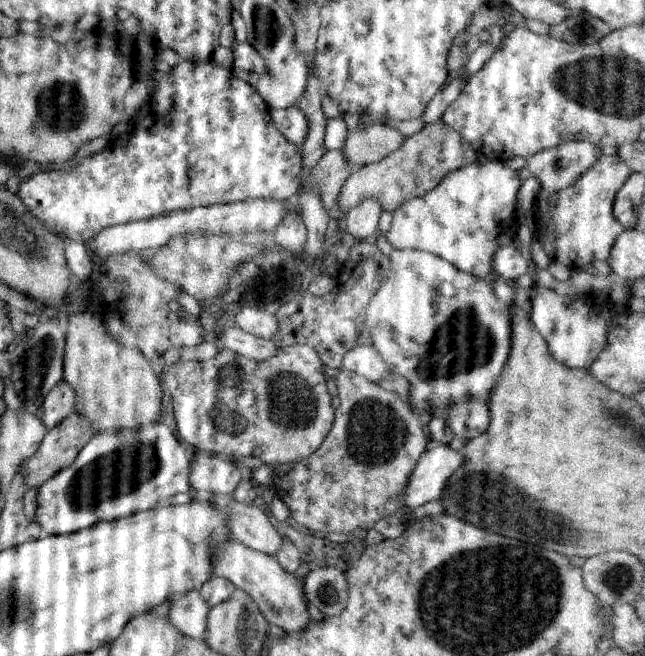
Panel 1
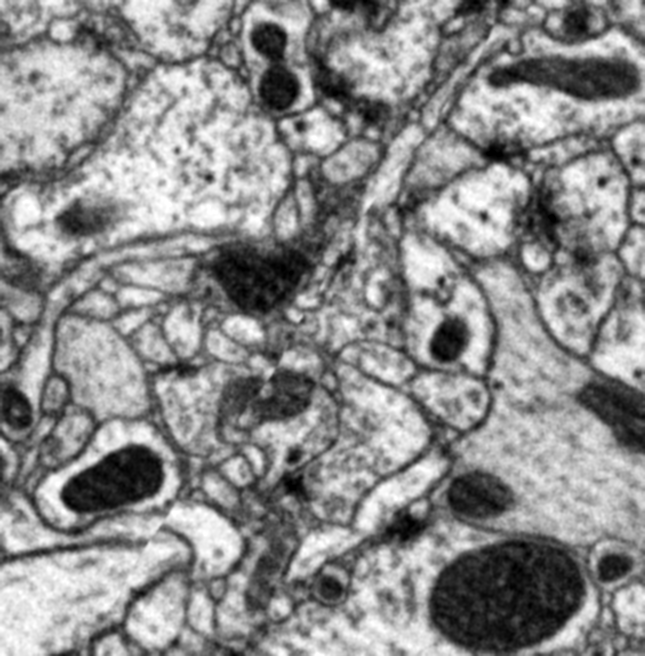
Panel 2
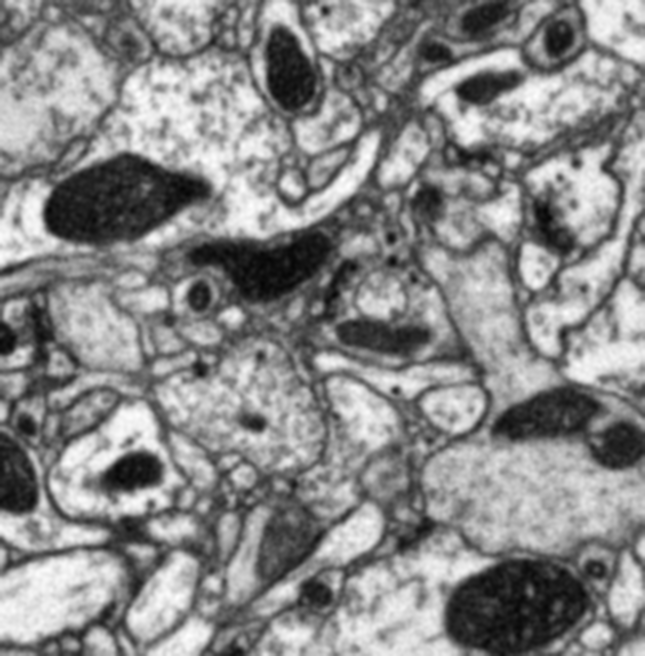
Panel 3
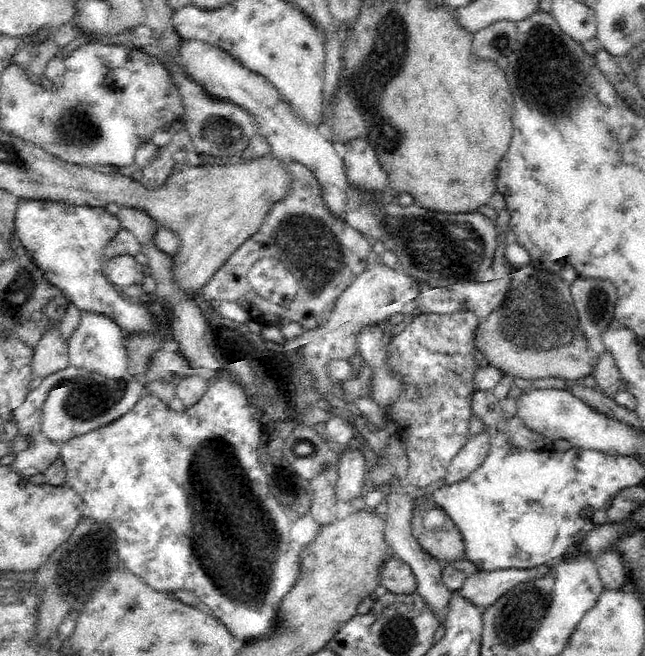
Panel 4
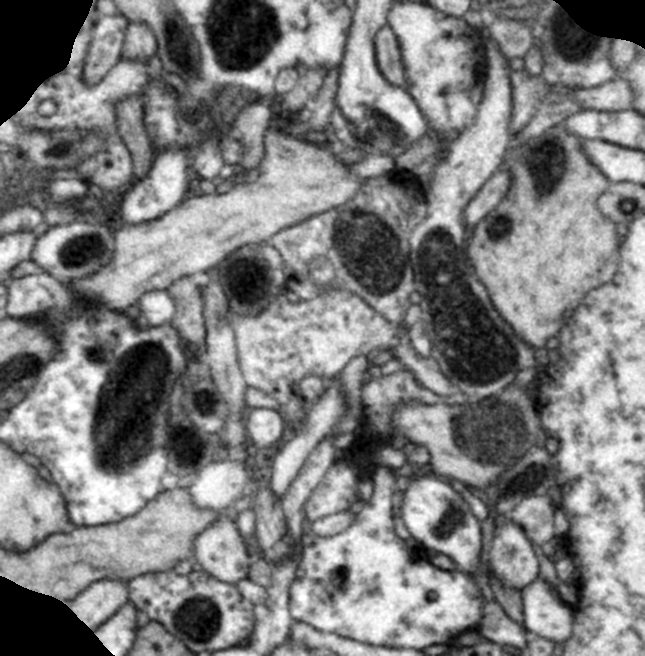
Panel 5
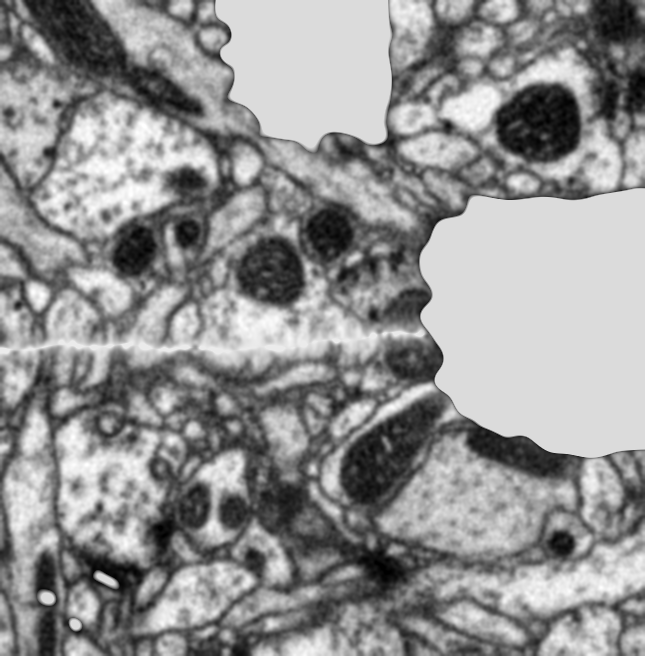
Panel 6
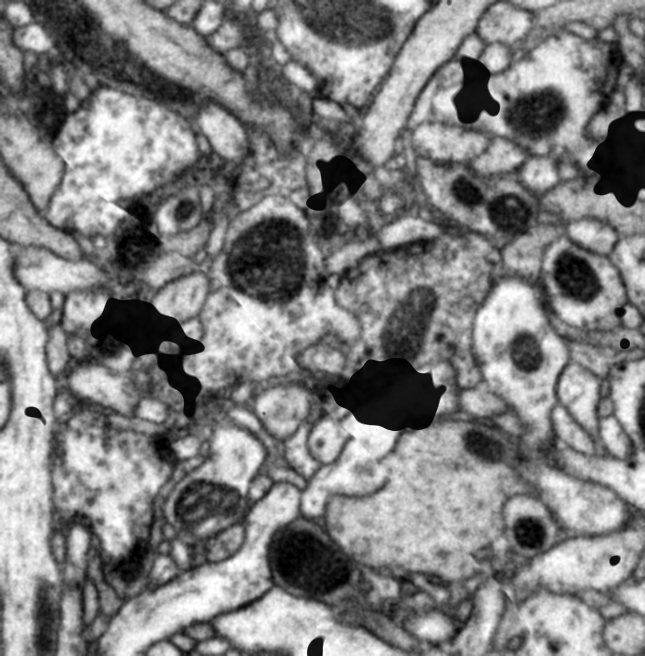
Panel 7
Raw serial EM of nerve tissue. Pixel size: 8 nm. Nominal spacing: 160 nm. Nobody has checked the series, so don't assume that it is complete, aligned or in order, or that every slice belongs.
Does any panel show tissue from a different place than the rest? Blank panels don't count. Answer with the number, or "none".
none

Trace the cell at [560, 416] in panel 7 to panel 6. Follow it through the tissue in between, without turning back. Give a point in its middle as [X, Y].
[602, 493]

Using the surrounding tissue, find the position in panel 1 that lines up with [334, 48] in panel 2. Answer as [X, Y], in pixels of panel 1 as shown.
[340, 40]

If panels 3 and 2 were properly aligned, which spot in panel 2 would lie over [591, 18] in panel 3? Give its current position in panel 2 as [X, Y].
[597, 10]

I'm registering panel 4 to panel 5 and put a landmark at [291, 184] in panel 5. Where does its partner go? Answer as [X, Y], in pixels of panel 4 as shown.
[203, 231]

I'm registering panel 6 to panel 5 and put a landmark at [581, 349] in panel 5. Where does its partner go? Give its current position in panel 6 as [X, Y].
[425, 570]

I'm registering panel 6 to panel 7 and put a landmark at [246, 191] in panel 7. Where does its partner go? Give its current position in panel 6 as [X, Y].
[245, 198]

